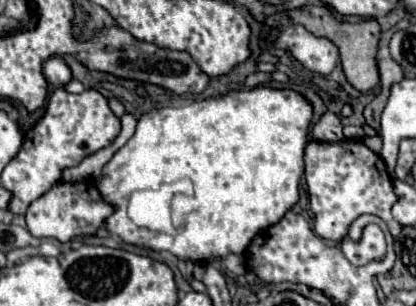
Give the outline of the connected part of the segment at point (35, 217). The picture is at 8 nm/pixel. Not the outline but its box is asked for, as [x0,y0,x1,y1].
[25,183,113,243]

